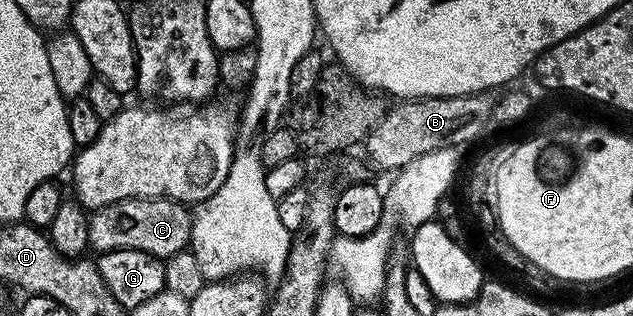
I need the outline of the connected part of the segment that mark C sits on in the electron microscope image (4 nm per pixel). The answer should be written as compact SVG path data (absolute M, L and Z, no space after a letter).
M167 197L124 199L89 214L90 249L98 255L131 249L165 259L187 252L193 222L191 210L181 201L170 201Z

